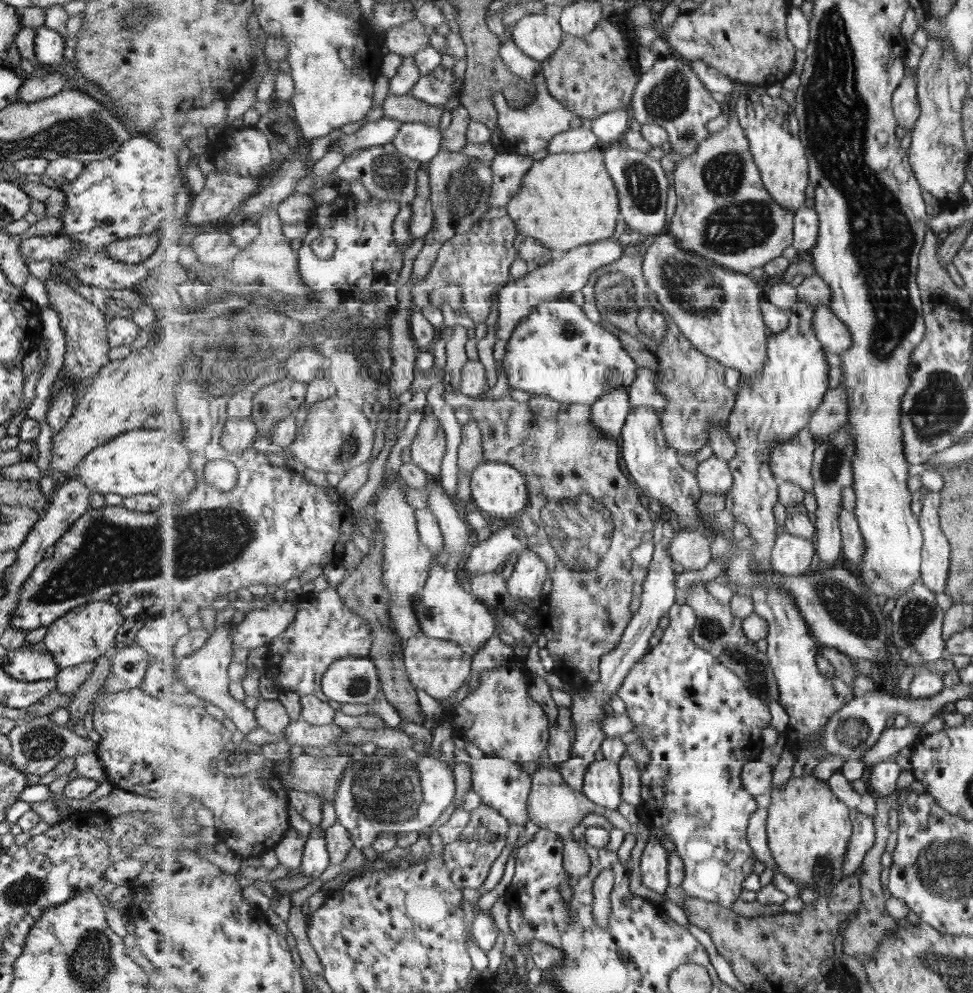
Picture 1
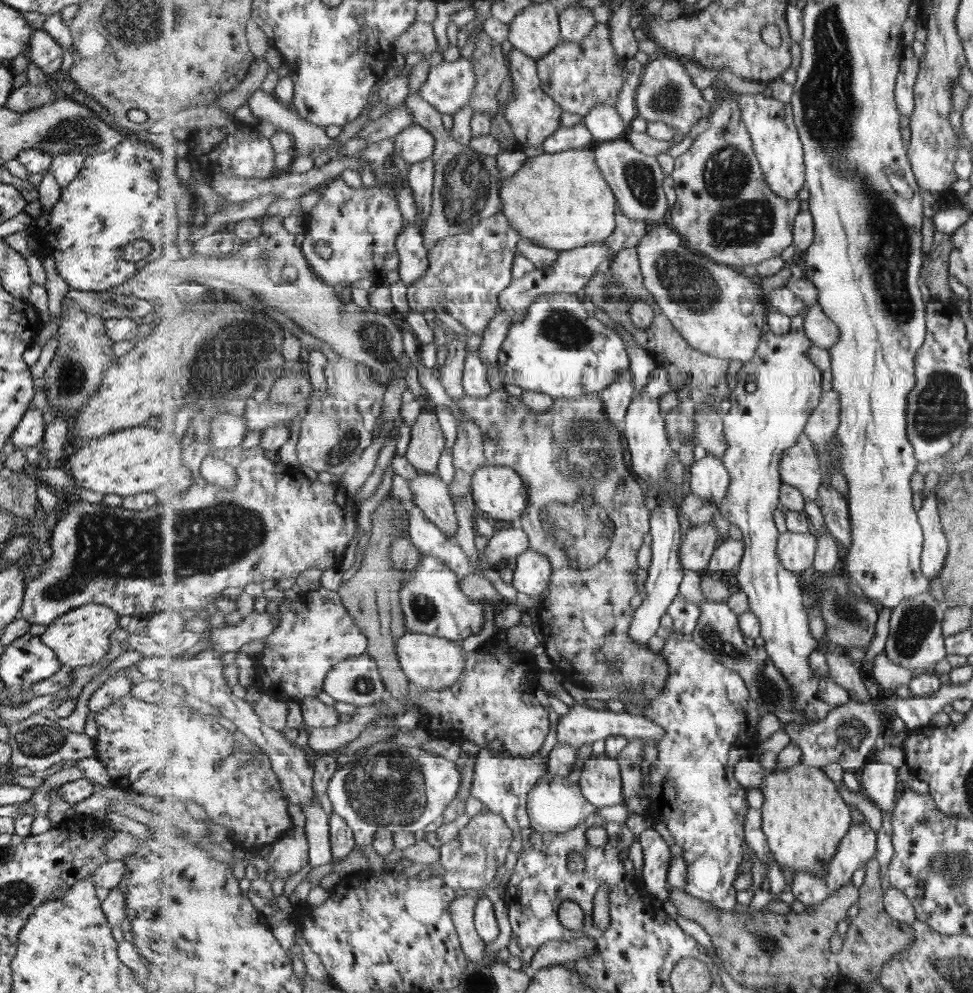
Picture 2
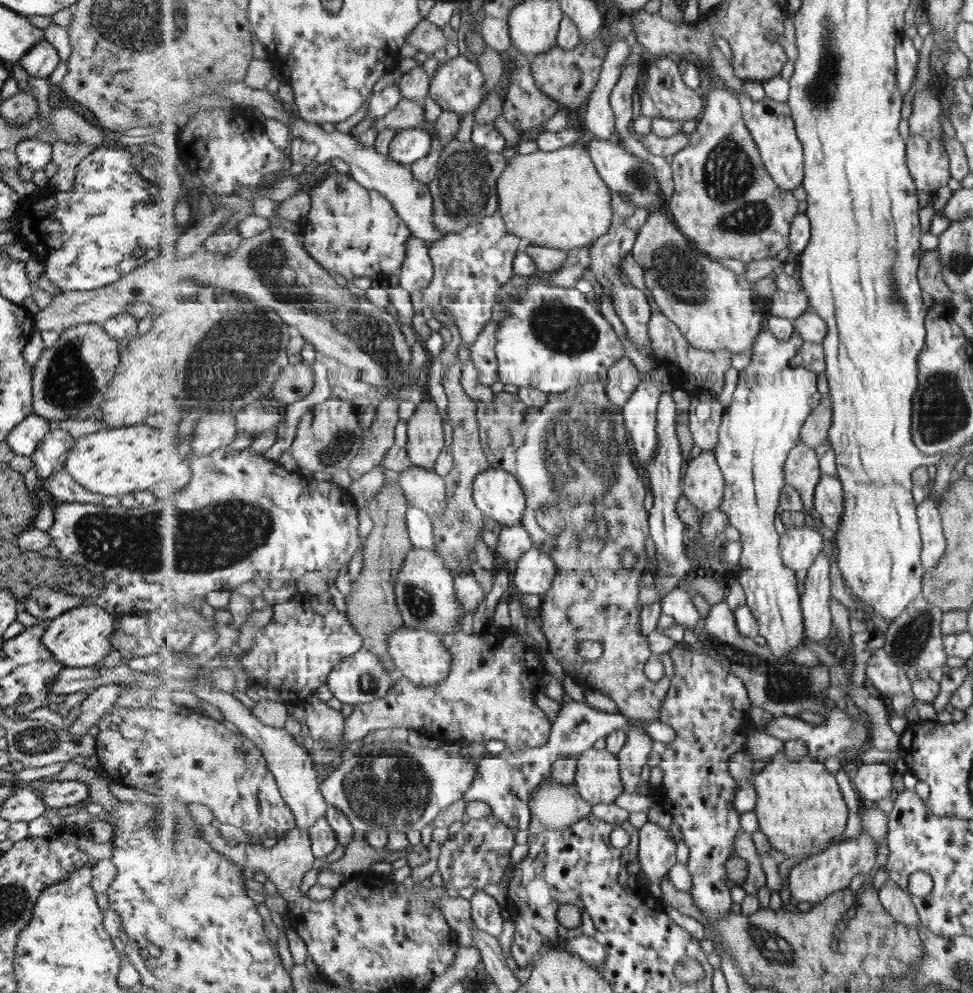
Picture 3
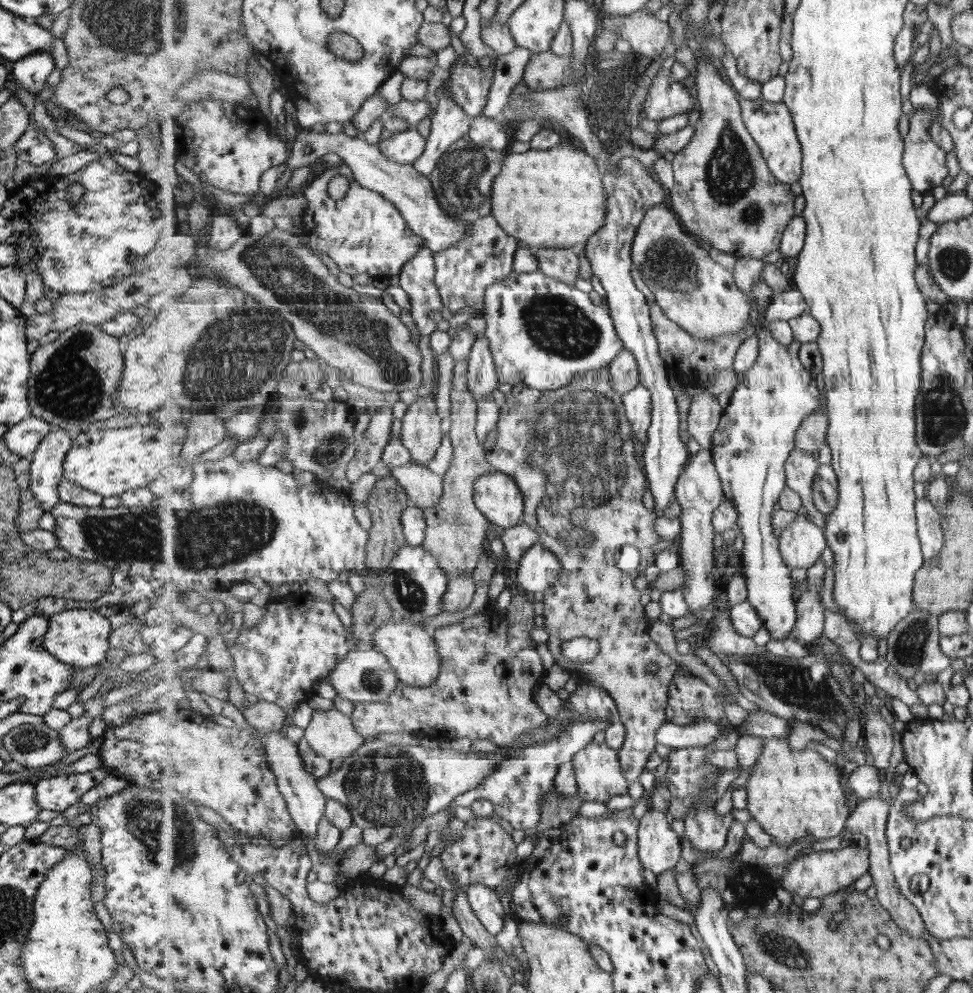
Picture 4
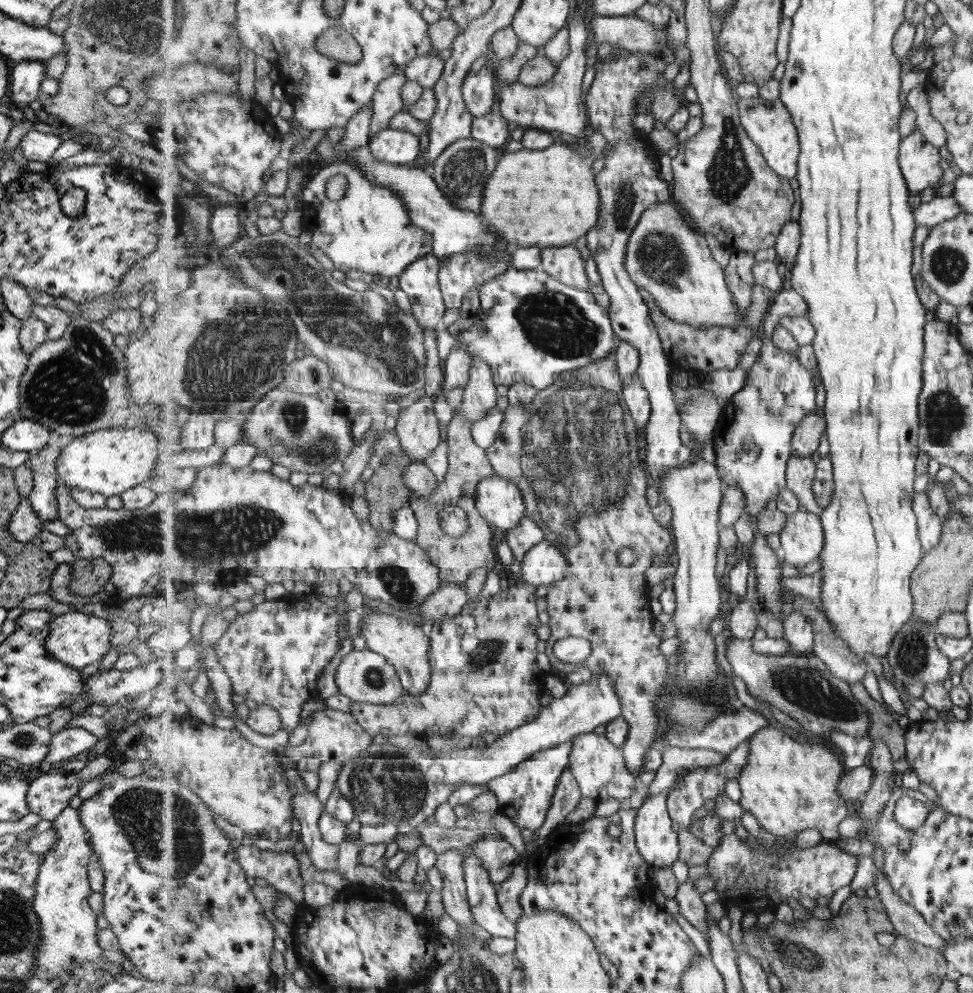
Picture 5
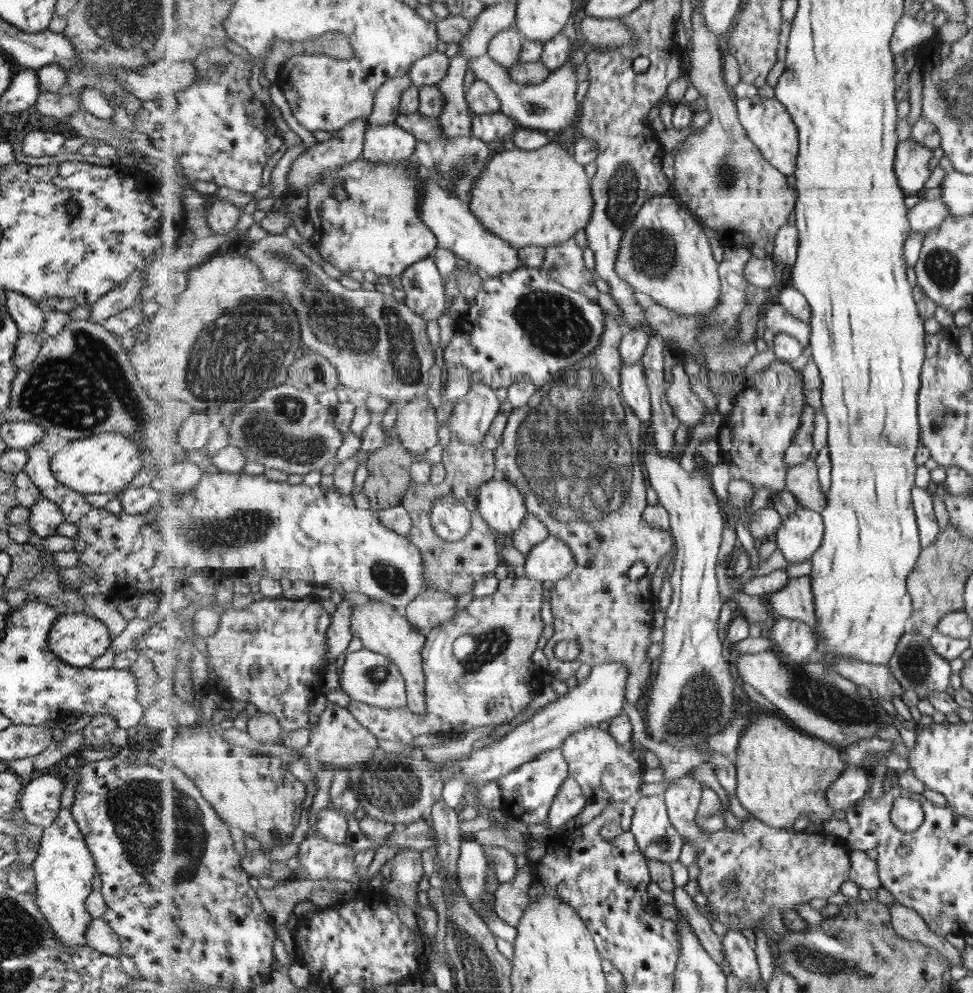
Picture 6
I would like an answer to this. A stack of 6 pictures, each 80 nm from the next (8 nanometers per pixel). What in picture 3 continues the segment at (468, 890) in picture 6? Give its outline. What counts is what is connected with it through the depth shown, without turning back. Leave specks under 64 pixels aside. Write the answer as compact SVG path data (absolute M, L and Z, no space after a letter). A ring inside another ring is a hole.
M478 889L469 901L471 902L471 921L494 937L501 936L503 916L501 916L501 905L497 904L497 900L489 896L485 890Z

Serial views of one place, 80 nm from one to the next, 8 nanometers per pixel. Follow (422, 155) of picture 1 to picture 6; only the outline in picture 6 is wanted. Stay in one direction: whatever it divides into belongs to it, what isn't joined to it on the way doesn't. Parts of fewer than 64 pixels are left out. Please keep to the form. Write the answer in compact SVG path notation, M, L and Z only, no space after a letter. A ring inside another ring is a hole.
M397 123L379 126L369 124L362 158L374 163L409 160L414 156L417 143L415 135Z

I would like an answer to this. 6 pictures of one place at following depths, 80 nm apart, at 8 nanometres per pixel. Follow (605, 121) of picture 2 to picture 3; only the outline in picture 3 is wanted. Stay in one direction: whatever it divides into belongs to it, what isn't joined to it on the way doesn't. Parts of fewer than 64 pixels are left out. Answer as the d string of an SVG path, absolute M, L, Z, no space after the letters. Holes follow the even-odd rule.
M615 39L610 45L606 61L602 66L597 88L590 94L584 126L589 136L598 139L620 140L616 127L616 114L613 112L610 96L622 75L623 61L631 54L631 48L624 39Z

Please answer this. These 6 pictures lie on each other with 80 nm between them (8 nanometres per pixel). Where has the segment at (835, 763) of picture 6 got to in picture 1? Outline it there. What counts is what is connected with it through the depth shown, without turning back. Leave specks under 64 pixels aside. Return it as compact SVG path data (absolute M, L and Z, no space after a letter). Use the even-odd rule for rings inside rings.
M813 775L791 776L784 784L784 789L773 789L769 795L772 801L767 816L768 842L779 868L799 886L820 890L823 897L831 896L836 892L838 883L845 878L842 866L854 836L849 806L833 794L827 782Z

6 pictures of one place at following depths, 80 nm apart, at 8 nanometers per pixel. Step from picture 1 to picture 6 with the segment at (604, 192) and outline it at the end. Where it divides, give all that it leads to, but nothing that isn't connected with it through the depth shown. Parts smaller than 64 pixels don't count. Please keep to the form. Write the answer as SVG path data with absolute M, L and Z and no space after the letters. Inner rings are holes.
M551 142L537 150L500 149L494 152L487 168L473 183L470 190L470 208L485 228L507 240L513 248L521 250L529 246L539 246L547 250L571 240L579 230L585 230L589 226L595 210L591 183L592 178L587 176L583 165L557 143Z

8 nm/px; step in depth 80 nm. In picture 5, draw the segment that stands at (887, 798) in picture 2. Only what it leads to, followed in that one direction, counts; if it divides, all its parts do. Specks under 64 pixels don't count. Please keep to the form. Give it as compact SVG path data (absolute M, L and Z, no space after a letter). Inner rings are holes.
M871 766L846 770L838 784L840 796L852 805L864 801L874 784L874 776L875 771Z

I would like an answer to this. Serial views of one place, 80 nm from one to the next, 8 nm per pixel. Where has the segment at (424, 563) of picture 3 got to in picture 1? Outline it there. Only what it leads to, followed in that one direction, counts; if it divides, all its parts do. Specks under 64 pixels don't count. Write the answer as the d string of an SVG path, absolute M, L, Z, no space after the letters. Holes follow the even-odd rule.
M437 558L433 562L424 589L418 594L420 595L416 598L414 609L423 635L455 641L471 652L476 652L495 634L496 618L491 608L468 589L459 578L458 570L448 569Z

